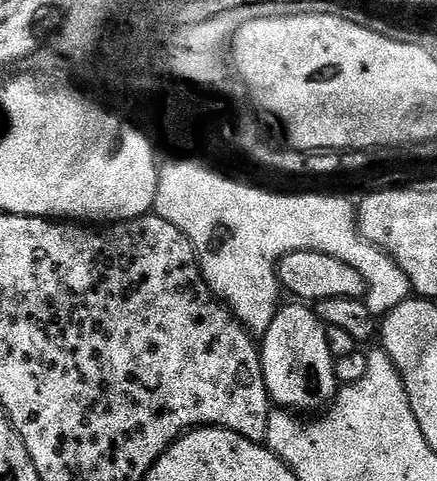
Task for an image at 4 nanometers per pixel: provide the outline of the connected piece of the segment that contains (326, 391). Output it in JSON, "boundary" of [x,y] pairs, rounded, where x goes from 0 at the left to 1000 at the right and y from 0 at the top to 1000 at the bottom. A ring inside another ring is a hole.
{"boundary":[[[673,626],[666,628],[666,638],[648,636],[643,644],[638,644],[636,653],[629,655],[627,665],[620,667],[618,680],[606,692],[597,699],[595,705],[595,744],[600,751],[600,773],[604,775],[604,792],[609,794],[609,807],[613,809],[613,817],[618,819],[620,832],[638,848],[645,850],[661,850],[666,857],[673,859],[691,859],[682,854],[719,854],[725,857],[730,850],[744,848],[748,840],[762,832],[769,819],[769,798],[764,794],[764,751],[767,742],[757,738],[751,721],[751,709],[746,707],[746,680],[735,663],[728,661],[725,653],[716,644],[709,647],[705,640],[707,636],[693,634],[689,628]]]}

